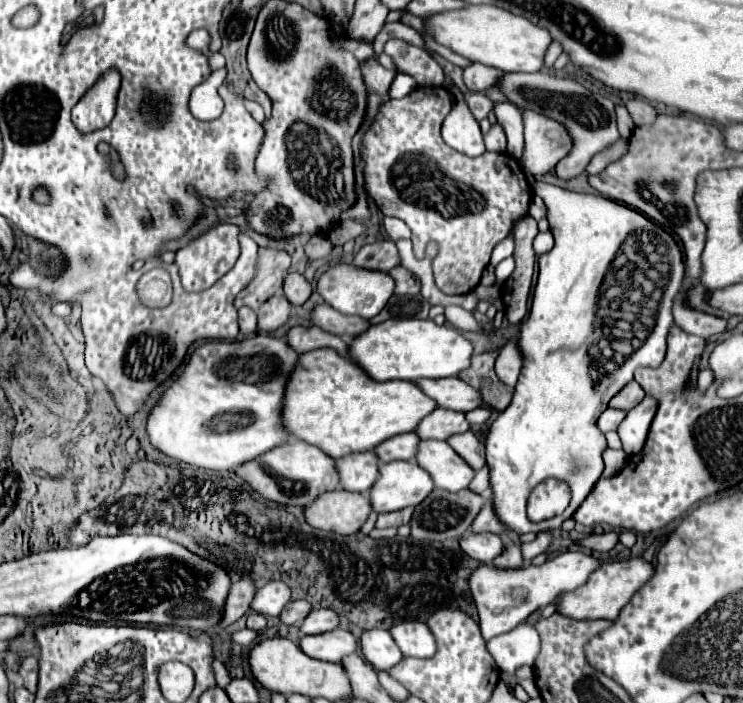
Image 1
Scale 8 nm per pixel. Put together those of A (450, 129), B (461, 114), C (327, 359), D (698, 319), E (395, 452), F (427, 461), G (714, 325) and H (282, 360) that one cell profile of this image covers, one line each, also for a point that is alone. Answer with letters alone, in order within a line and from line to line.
A B
C
D G
E
F
H

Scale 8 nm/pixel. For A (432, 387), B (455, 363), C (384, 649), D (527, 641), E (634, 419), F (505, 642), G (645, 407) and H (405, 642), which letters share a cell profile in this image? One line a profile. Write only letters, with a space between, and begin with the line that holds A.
A
B
C
D F
E G
H

